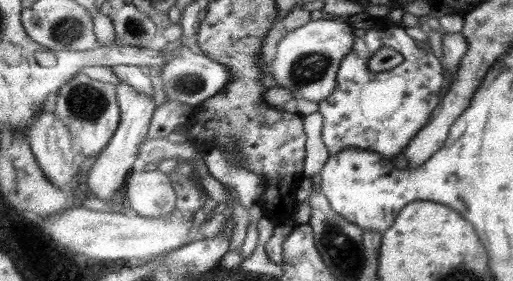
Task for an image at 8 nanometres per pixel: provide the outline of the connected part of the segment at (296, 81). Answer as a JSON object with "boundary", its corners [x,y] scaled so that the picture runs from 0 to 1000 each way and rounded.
{"boundary":[[[634,60],[606,71],[561,110],[540,160],[528,270],[542,306],[573,324],[579,342],[626,367],[655,313],[655,274],[669,206],[686,178],[688,96],[667,68]]]}

